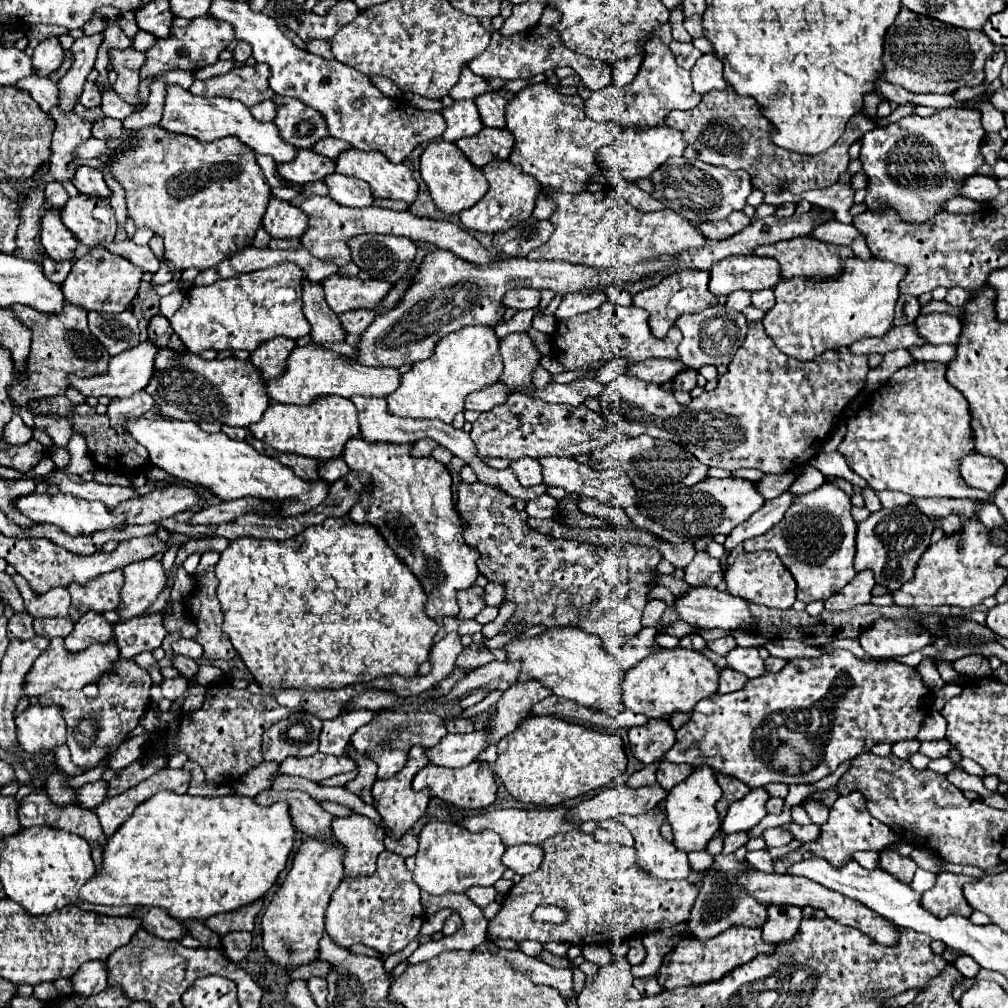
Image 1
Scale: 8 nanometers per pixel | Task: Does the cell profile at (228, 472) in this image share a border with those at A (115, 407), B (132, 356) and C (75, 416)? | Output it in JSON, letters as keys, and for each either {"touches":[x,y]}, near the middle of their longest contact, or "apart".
{"A":{"touches":[130,418]},"B":"apart","C":{"touches":[139,444]}}

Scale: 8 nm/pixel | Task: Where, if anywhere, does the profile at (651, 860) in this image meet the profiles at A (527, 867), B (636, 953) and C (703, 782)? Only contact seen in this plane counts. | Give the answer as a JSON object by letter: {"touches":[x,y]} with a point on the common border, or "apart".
{"A":"apart","B":"apart","C":{"touches":[677,849]}}

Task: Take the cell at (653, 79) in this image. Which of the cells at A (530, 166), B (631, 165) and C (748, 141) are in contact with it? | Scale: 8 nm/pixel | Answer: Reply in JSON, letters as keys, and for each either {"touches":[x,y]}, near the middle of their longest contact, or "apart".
{"A":{"touches":[599,121]},"B":{"touches":[644,128]},"C":{"touches":[682,109]}}

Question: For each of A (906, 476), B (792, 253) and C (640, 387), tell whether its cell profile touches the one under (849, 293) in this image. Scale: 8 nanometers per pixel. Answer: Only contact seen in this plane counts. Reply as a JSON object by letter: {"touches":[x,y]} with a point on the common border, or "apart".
{"A":"apart","B":{"touches":[820,279]},"C":{"touches":[794,356]}}

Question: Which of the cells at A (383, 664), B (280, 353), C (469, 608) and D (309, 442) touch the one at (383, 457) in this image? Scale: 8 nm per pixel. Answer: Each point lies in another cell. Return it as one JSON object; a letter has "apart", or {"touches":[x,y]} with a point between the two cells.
{"A":{"touches":[401,562]},"B":"apart","C":{"touches":[456,598]},"D":{"touches":[345,444]}}

